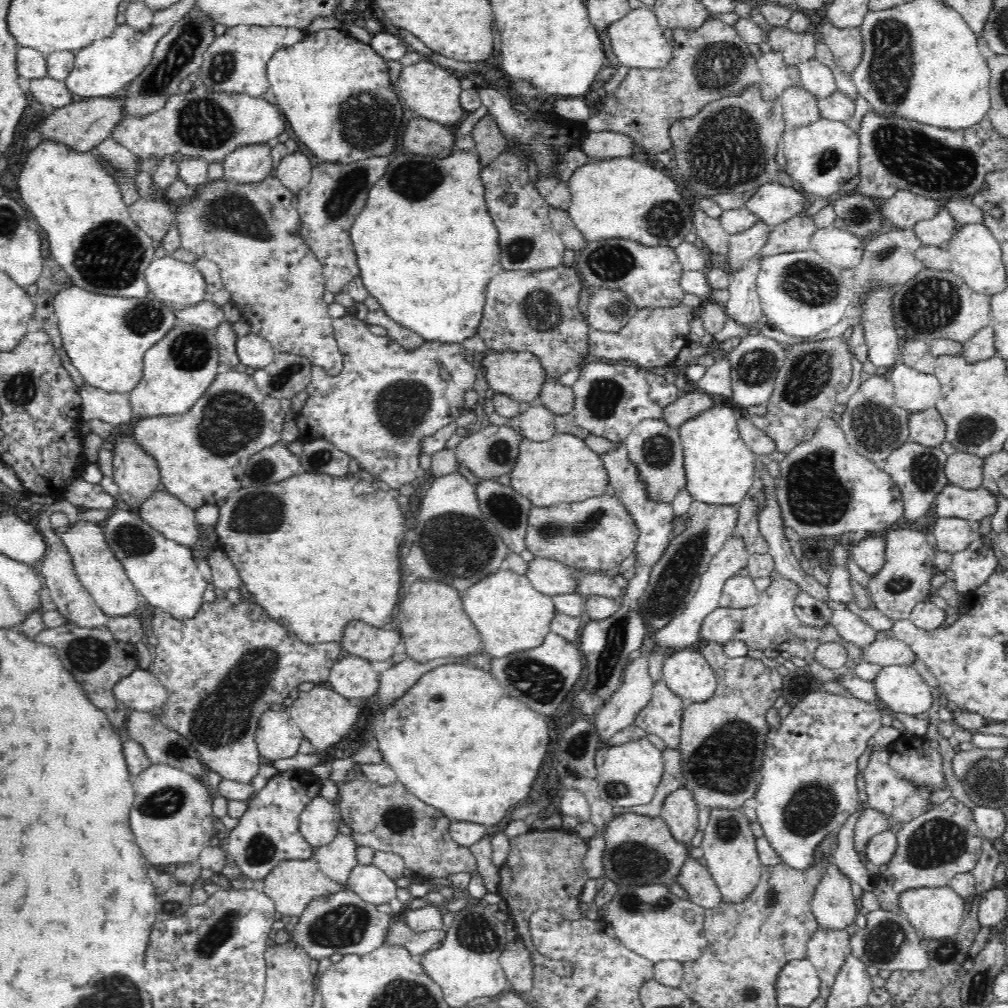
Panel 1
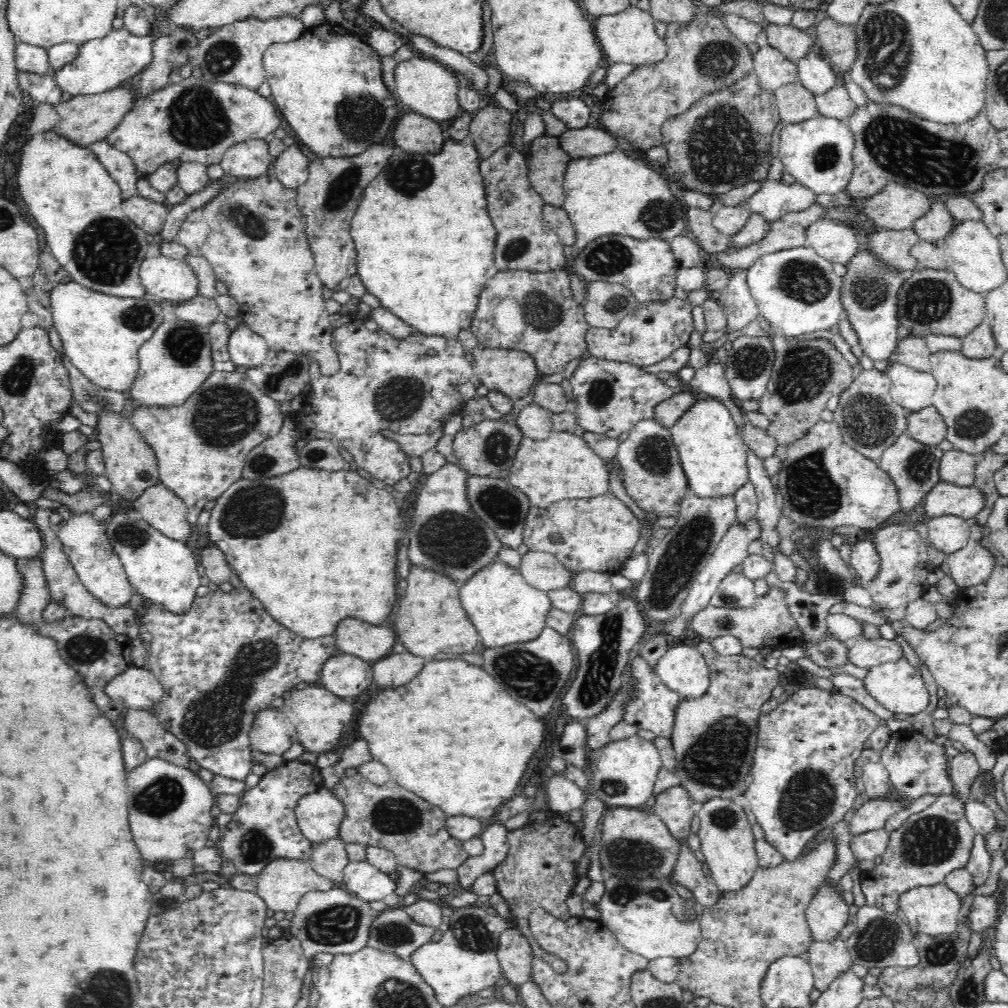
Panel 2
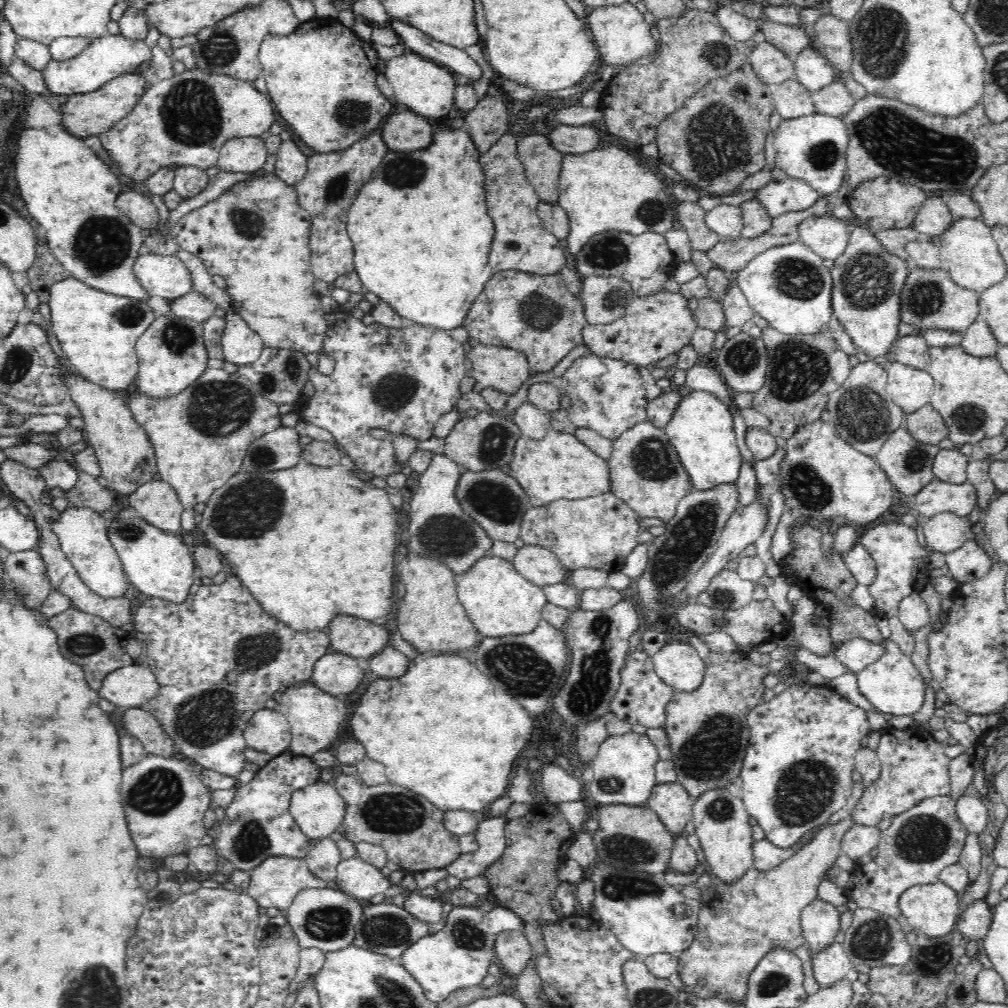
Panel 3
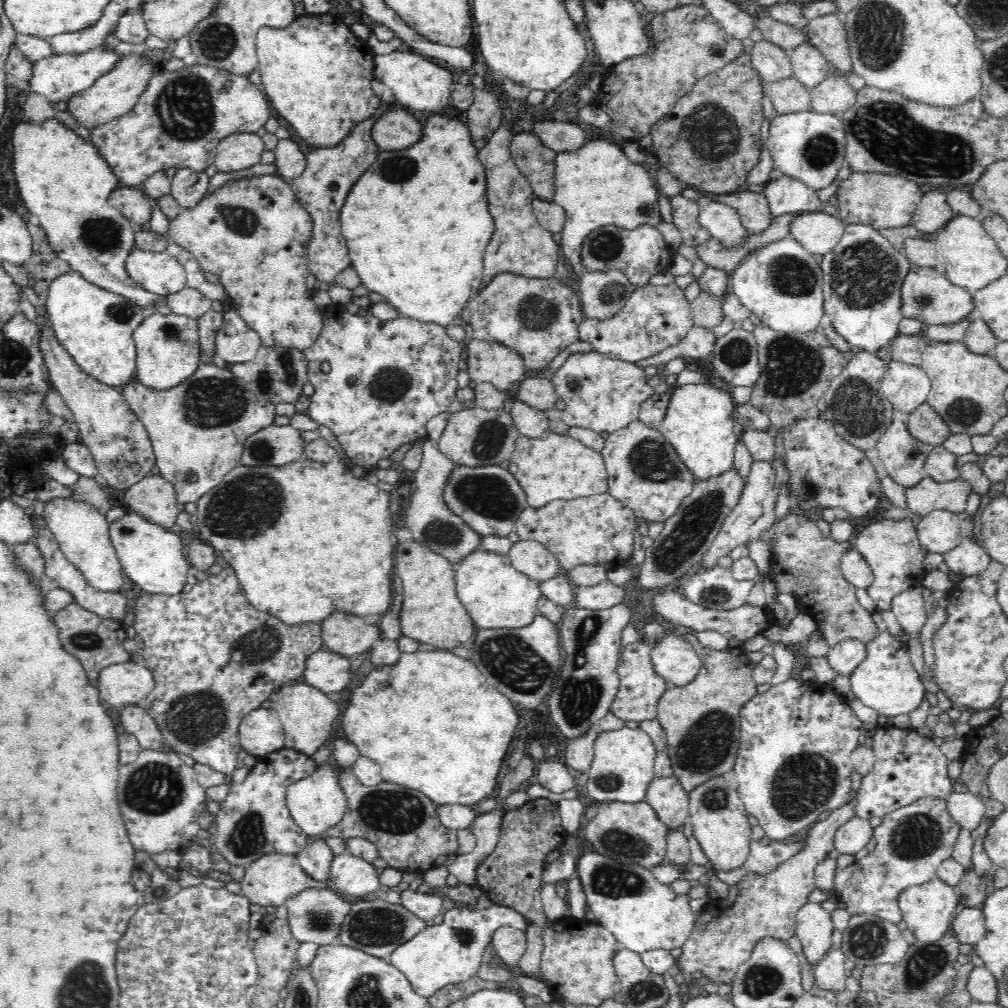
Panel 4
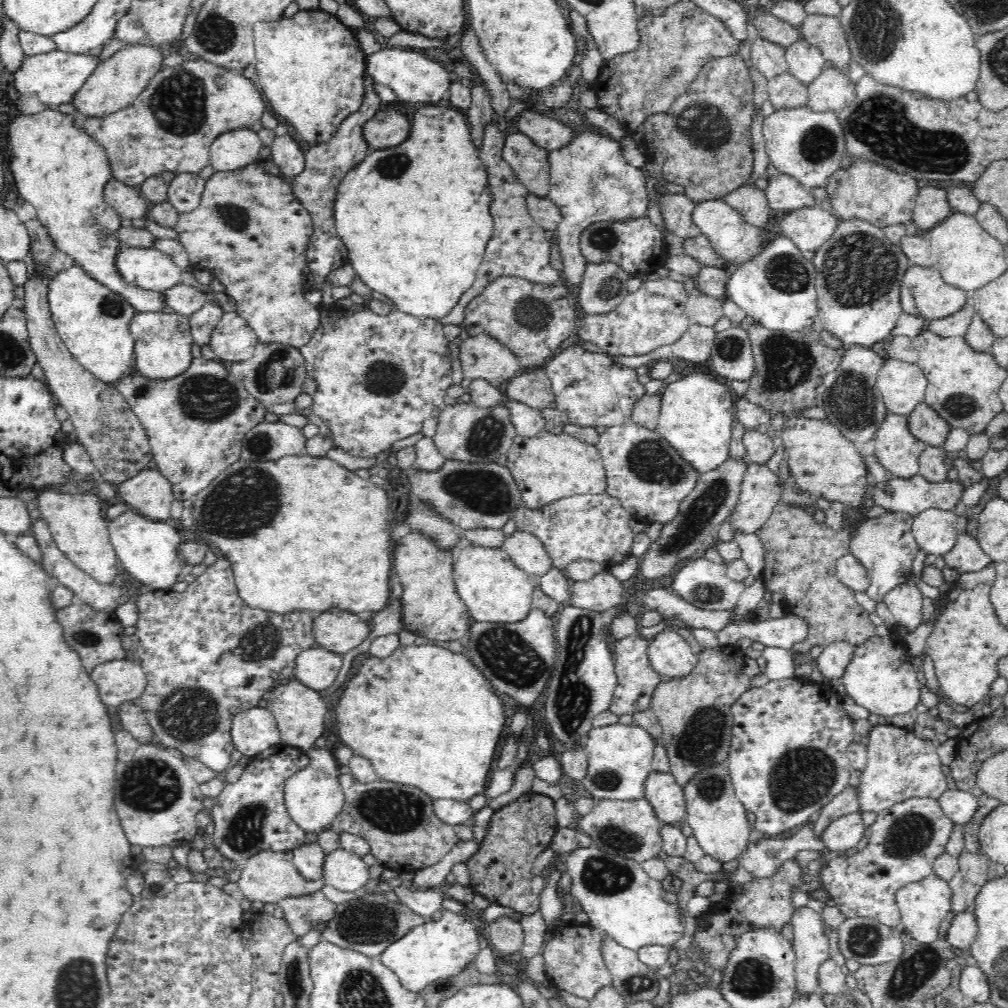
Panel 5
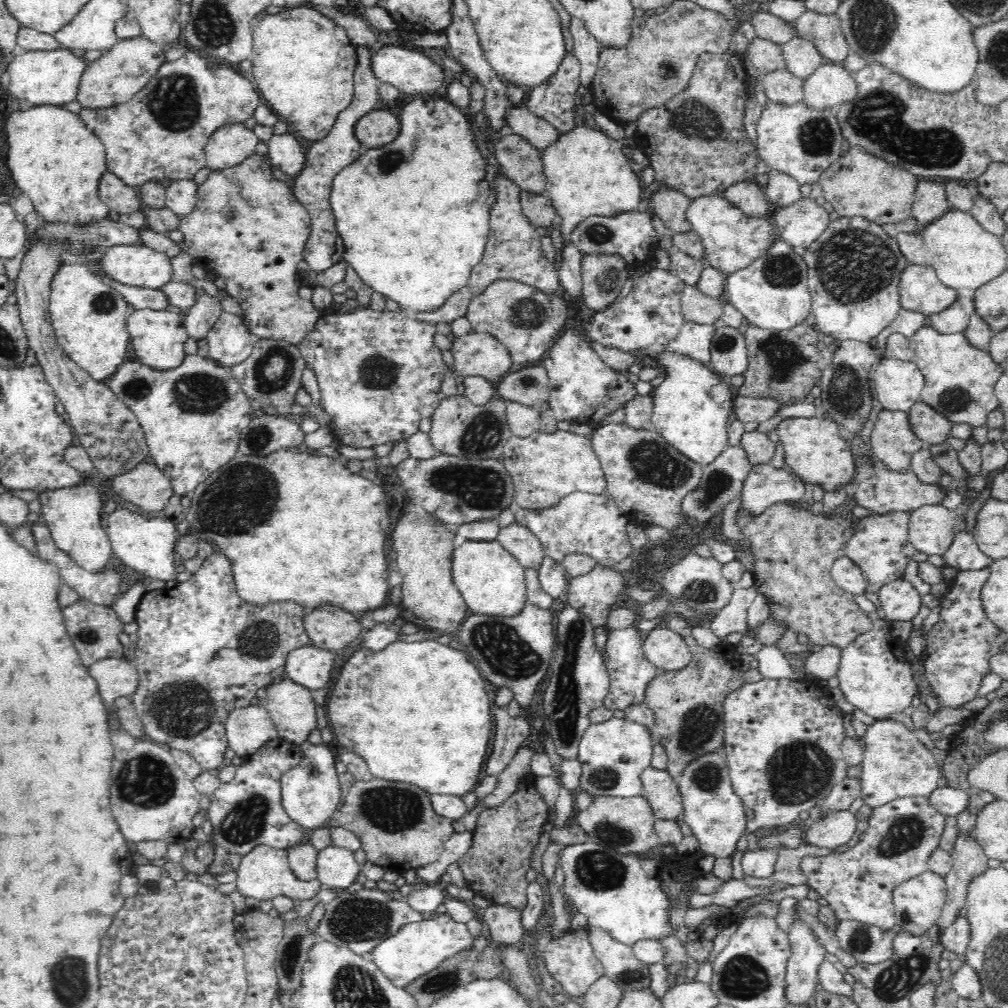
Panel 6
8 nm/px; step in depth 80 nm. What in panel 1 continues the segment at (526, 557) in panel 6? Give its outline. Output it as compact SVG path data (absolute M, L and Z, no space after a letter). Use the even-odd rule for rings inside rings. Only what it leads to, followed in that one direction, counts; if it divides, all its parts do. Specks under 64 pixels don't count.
M535 555L528 562L525 576L535 590L552 598L556 594L576 593L576 580L572 572L572 569L556 560Z

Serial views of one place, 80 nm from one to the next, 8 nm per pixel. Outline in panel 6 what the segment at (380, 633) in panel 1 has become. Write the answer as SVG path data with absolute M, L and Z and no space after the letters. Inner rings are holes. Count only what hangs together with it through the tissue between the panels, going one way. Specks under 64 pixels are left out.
M320 604L305 610L303 627L315 647L342 652L362 630L354 614L330 604Z

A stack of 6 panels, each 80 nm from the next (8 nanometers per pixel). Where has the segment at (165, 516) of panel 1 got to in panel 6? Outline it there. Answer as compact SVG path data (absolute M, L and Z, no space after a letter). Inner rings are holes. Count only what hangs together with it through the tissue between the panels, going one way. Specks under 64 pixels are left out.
M137 462L130 470L108 479L114 497L146 514L162 514L173 496L170 479L150 462Z

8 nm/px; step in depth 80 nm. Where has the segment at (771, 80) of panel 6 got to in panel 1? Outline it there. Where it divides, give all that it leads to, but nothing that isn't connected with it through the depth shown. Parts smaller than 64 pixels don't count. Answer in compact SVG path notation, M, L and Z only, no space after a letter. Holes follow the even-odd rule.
M800 85L790 86L777 100L779 118L787 127L808 126L820 118L818 99Z

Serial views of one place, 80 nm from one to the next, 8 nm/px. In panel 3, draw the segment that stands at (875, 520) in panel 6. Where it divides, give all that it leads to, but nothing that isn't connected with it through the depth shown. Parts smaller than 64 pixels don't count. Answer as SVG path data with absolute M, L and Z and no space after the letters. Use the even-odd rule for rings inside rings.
M900 522L878 524L874 528L868 528L857 543L876 563L876 578L868 586L875 607L882 610L887 618L898 616L898 602L910 594L920 593L928 584L927 554L918 542L917 530Z

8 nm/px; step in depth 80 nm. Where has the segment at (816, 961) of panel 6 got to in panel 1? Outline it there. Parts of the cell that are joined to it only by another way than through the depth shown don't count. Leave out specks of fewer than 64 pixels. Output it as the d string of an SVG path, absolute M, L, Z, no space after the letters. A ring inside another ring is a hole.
M833 865L815 888L809 908L818 929L844 931L856 920L856 904L851 890L852 880L842 876Z

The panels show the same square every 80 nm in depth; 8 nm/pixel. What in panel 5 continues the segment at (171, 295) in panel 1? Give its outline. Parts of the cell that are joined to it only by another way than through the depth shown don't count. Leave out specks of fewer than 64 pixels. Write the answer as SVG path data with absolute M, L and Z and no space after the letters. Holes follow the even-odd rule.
M120 247L113 256L113 266L124 282L161 294L182 281L182 271L171 256L152 247Z

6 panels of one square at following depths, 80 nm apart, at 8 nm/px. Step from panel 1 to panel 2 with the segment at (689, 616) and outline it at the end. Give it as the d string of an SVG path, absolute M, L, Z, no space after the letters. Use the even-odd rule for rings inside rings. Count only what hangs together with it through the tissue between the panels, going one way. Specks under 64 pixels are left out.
M754 518L750 520L744 520L744 522L732 523L732 526L726 531L726 535L718 542L718 546L714 549L714 552L706 560L706 567L693 578L693 583L688 590L688 596L686 600L680 604L681 614L678 617L674 617L664 624L664 632L673 638L686 638L688 630L688 619L692 614L698 614L702 608L708 608L710 606L709 599L712 598L719 582L724 580L724 576L727 576L732 572L735 566L742 564L742 562L749 556L748 545L754 542L754 540L761 539L761 525L760 521Z

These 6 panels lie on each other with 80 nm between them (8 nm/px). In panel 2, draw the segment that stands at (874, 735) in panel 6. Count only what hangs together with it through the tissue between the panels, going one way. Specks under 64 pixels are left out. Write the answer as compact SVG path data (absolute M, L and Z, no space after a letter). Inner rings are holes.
M911 729L889 734L886 744L879 751L881 763L888 773L887 791L881 797L865 798L862 806L854 812L850 820L851 834L865 830L884 829L888 819L910 806L920 796L952 795L953 787L948 778L948 758L945 745L939 746L934 740L922 734L920 730Z

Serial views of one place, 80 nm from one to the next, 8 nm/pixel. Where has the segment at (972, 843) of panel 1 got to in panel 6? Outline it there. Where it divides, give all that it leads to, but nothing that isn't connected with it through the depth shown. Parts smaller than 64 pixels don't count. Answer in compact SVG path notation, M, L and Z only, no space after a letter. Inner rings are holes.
M907 796L872 807L868 816L868 828L862 833L862 838L856 840L854 846L849 846L844 852L830 853L826 856L802 856L798 866L810 890L814 890L826 904L832 908L838 922L862 922L875 926L880 930L889 930L894 924L893 918L893 888L908 877L916 876L927 868L927 860L931 850L939 846L938 841L944 824L944 816L929 805L927 797Z

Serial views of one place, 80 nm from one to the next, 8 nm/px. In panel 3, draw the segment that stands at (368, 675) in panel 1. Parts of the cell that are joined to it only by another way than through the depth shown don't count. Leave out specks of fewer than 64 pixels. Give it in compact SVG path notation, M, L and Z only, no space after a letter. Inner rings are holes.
M330 651L314 662L309 683L331 695L350 694L365 678L356 658Z

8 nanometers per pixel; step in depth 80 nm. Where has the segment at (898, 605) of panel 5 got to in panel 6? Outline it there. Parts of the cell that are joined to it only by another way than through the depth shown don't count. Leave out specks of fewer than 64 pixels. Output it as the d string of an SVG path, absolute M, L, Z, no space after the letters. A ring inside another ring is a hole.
M903 578L884 583L877 594L880 608L890 622L895 620L912 622L923 606L920 594Z

